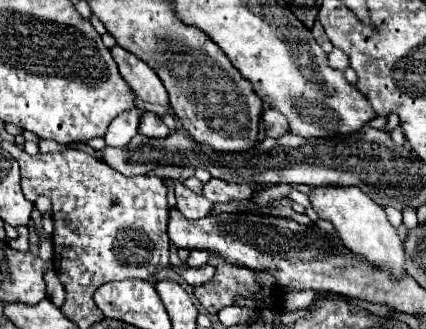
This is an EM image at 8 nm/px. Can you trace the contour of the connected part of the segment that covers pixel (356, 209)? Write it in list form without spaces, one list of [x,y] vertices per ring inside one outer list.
[[[346,186],[346,188],[312,188],[308,194],[312,208],[316,214],[324,220],[330,220],[342,238],[346,242],[346,248],[360,256],[362,260],[368,260],[370,264],[374,262],[376,266],[392,266],[390,276],[398,278],[404,272],[404,244],[398,238],[394,226],[388,222],[384,208],[376,204],[370,196],[366,196],[360,188],[356,186]]]

